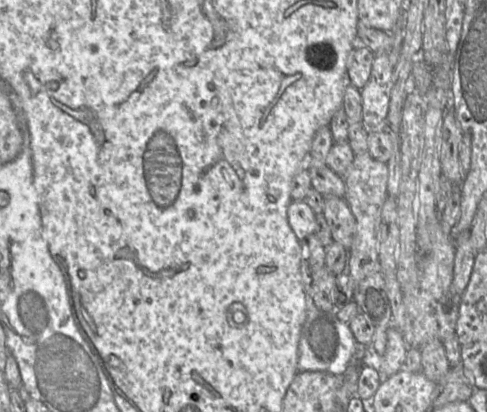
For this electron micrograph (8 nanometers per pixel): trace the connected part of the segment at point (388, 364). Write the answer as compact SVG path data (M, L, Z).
M395 327L386 330L387 344L385 353L381 356L379 366L380 384L384 379L402 370L406 353L410 346L404 340L401 332Z

